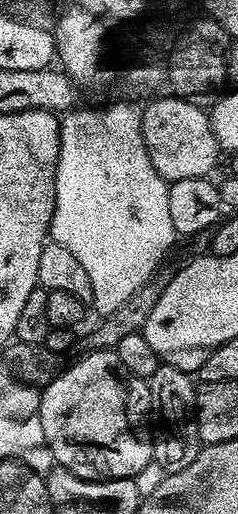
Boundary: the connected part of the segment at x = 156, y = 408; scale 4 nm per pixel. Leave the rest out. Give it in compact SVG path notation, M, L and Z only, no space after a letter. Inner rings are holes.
M160 363L151 375L151 416L153 417L153 460L163 467L164 473L185 470L193 458L197 458L201 447L197 422L195 421L196 381L188 373L173 366Z

